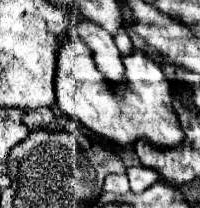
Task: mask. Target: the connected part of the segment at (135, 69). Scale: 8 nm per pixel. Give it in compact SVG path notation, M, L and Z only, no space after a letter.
M67 36L57 48L57 68L55 68L55 98L59 109L95 134L107 136L117 144L135 142L139 136L147 136L157 146L175 146L181 142L183 132L171 106L171 82L163 74L161 64L157 64L145 50L131 50L123 56L125 66L125 90L121 98L111 92L109 80L97 70L93 52L79 40L79 36Z

